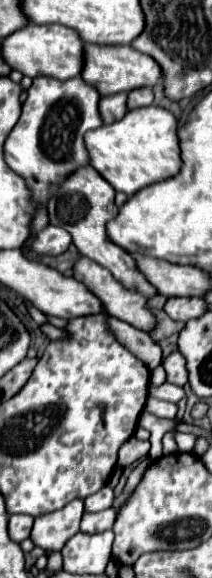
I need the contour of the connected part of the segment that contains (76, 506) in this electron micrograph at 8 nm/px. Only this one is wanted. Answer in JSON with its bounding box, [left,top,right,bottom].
[32,500,84,552]

